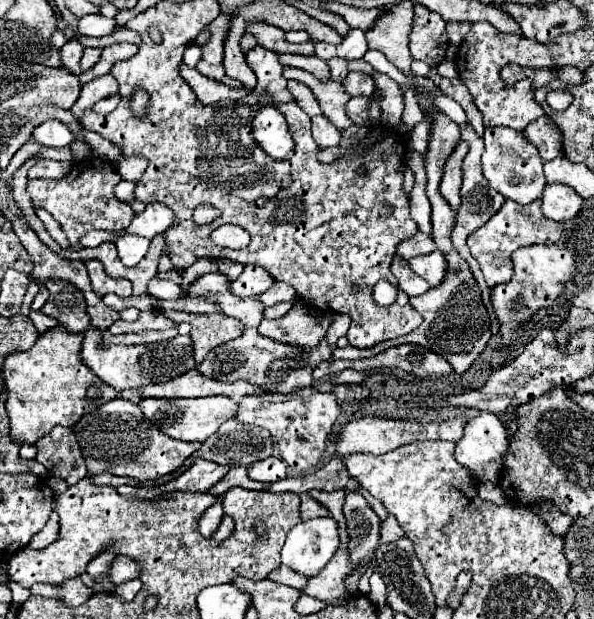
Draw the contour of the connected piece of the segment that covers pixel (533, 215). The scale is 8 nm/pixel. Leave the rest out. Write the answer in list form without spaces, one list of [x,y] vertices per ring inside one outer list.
[[[506,200],[490,222],[486,222],[482,228],[478,228],[474,234],[468,236],[470,252],[479,262],[488,286],[504,284],[512,278],[514,270],[512,270],[512,258],[510,256],[516,248],[530,246],[534,242],[536,244],[554,244],[554,242],[558,242],[558,238],[562,234],[562,222],[548,220],[542,214],[540,204],[542,204],[542,200],[534,200],[528,206],[520,206],[514,200]]]

